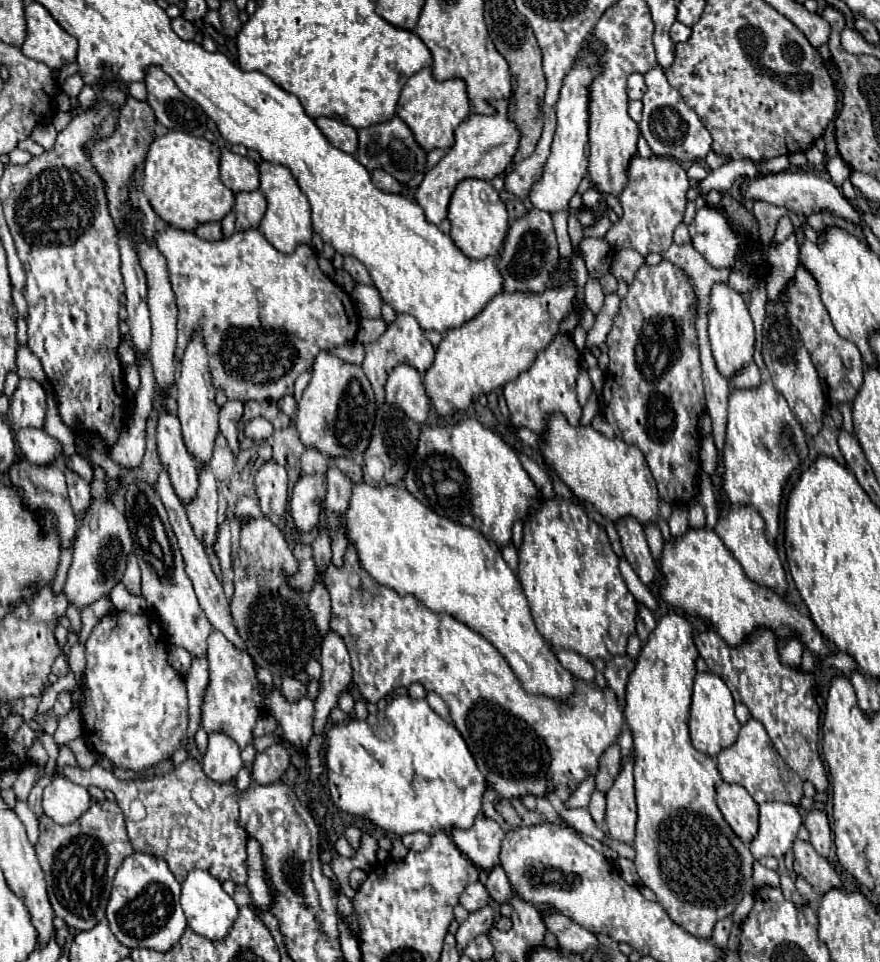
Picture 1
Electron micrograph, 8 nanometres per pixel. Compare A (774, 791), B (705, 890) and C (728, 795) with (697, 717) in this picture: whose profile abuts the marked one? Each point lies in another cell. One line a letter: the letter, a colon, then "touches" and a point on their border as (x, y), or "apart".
A: touches (730, 744)
B: touches (688, 722)
C: apart

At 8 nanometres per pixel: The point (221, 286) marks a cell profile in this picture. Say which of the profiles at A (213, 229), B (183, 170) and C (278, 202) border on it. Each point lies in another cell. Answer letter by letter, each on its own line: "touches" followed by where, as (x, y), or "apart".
A: touches (205, 239)
B: touches (179, 228)
C: touches (278, 249)

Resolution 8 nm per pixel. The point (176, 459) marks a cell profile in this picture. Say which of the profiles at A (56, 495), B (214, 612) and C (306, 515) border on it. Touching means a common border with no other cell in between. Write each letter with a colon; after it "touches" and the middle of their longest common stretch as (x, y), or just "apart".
A: apart
B: touches (173, 487)
C: apart

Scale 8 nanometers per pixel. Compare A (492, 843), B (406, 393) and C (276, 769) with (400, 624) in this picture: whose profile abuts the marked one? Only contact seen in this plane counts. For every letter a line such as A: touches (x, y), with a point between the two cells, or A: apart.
A: apart
B: apart
C: apart

